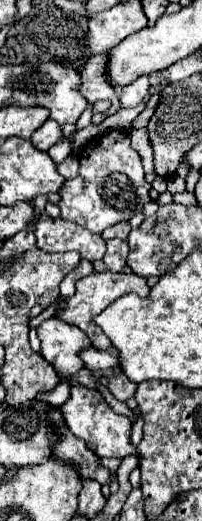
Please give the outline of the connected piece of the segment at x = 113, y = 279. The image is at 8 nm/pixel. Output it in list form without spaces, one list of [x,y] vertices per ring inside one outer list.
[[[106,271],[106,273],[90,273],[88,277],[78,281],[76,293],[68,299],[68,307],[66,307],[66,311],[60,313],[60,319],[70,323],[70,325],[80,327],[90,337],[90,341],[92,341],[92,345],[96,349],[110,349],[112,343],[106,337],[106,333],[94,323],[94,315],[98,315],[102,309],[106,309],[110,303],[114,303],[118,297],[122,297],[126,293],[136,293],[140,297],[146,297],[148,291],[150,291],[150,287],[148,287],[146,279],[140,277],[140,275],[134,275],[134,273],[130,273],[130,275],[128,273],[110,273],[110,271]]]

